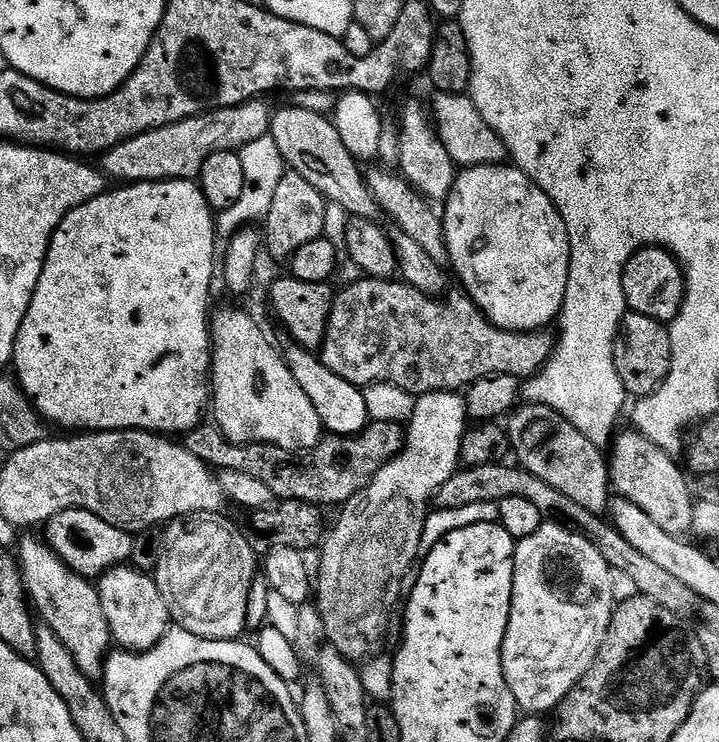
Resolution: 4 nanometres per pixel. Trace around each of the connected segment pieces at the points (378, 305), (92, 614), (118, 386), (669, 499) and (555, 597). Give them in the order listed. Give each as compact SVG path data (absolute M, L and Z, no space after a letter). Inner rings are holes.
M360 278L357 284L335 293L324 346L318 355L326 367L334 370L334 374L346 378L346 382L357 384L362 390L369 384L393 384L416 398L427 392L464 390L491 376L512 376L527 382L551 360L557 342L551 331L511 332L500 328L492 324L466 294L460 294L456 304L440 302L403 282Z
M36 534L25 535L28 537L21 542L18 551L20 576L24 580L27 599L38 616L40 611L44 619L41 620L43 627L54 630L62 646L70 650L78 670L82 670L82 674L93 682L99 681L104 675L104 661L108 659L114 644L106 614L102 614L99 587L89 577L72 572L47 542L32 535Z
M154 180L151 182L132 182L127 186L120 186L117 192L112 190L105 191L103 196L96 196L90 202L86 202L82 206L73 208L66 214L64 221L56 228L51 242L48 244L48 256L43 262L44 269L38 278L38 286L32 295L30 306L26 310L26 318L22 322L22 326L18 330L18 338L16 339L16 349L12 351L14 361L15 379L21 388L32 401L37 412L44 417L49 425L61 424L64 428L72 428L68 430L79 430L84 434L93 432L122 432L125 430L139 430L141 432L154 432L157 434L172 434L168 432L180 432L179 434L187 434L201 423L200 415L204 412L204 404L210 400L210 373L212 371L212 333L210 331L210 311L208 312L208 303L212 300L212 279L218 276L218 256L216 260L216 224L212 221L214 212L209 207L206 198L203 196L203 190L199 183L192 180Z
M627 431L620 432L610 444L610 471L615 495L634 502L634 506L642 506L642 510L646 510L652 521L666 530L666 534L687 537L692 532L694 499L688 489L689 477L685 469L681 465L680 469L673 457L654 446L641 432Z
M525 540L519 541L514 558L512 609L502 646L504 677L514 694L517 709L524 714L551 713L576 688L608 636L608 627L598 618L612 616L616 604L608 592L598 592L612 588L610 574L606 574L612 570L606 570L608 563L602 562L598 554L582 558L582 572L562 572L564 578L560 576L560 580L564 582L560 582L558 594L550 590L548 572L542 572L542 564L536 560L542 562L544 558L536 558L534 548Z

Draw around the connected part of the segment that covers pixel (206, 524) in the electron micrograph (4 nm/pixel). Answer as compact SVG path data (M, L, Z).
M194 512L191 516L181 516L179 520L171 521L163 529L163 540L161 542L160 557L157 560L157 566L154 571L154 579L158 590L162 594L162 598L168 607L169 617L173 621L176 620L181 629L195 636L201 636L204 640L239 640L245 634L244 627L248 624L248 599L252 596L252 583L255 582L256 576L258 580L258 556L256 560L256 552L252 549L250 541L244 537L244 532L232 520L227 520L224 512Z

